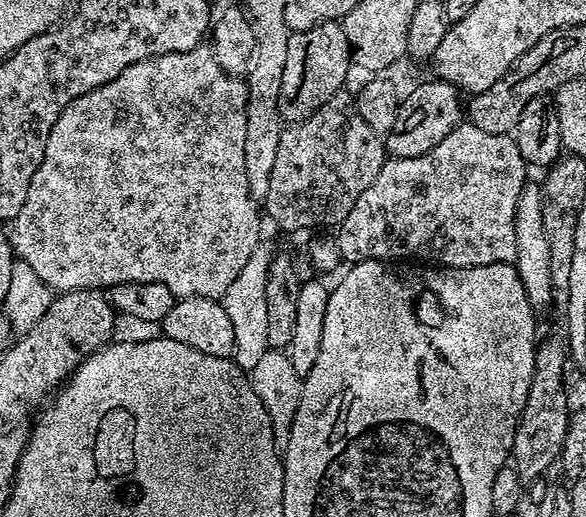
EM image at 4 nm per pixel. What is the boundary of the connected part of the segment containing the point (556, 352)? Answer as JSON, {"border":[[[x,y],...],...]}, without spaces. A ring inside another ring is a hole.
{"border":[[[562,331],[551,332],[544,340],[542,337],[538,341],[533,378],[527,386],[525,406],[519,415],[519,424],[515,428],[513,446],[509,453],[510,463],[525,486],[531,486],[534,480],[541,479],[551,467],[556,467],[559,452],[563,449],[569,419],[567,384],[563,381],[567,376],[567,360],[569,361],[569,345]]]}

